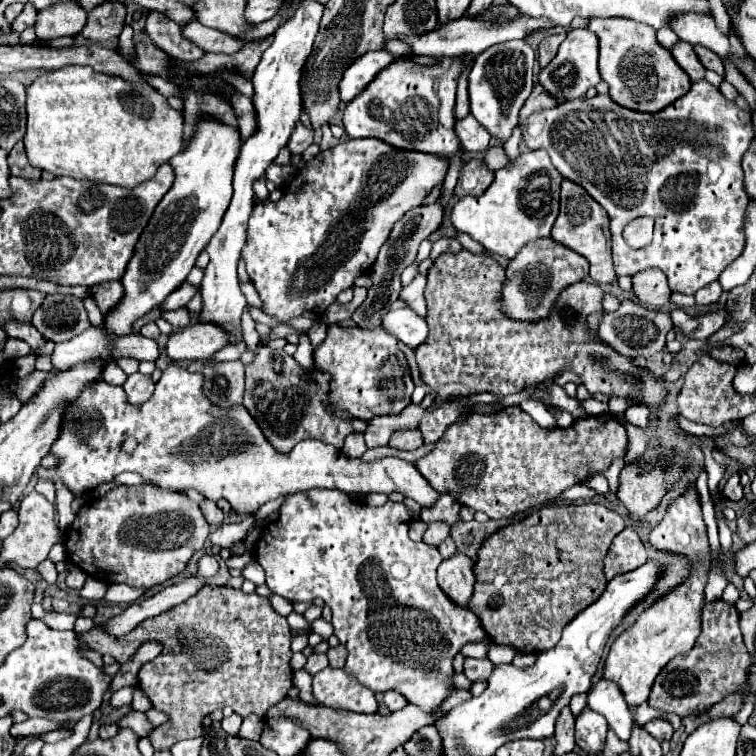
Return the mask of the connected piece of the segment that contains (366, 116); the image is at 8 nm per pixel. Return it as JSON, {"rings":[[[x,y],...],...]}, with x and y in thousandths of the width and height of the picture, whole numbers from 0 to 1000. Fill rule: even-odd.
{"rings":[[[528,74],[504,95],[504,101],[493,103],[493,111],[483,114],[483,122],[467,130],[454,146],[454,169],[462,183],[501,183],[517,193],[533,196],[533,198],[554,198],[554,201],[570,201],[581,206],[599,206],[607,196],[604,177],[599,175],[599,146],[602,146],[602,122],[604,122],[604,106],[610,95],[615,95],[618,85],[612,74],[594,77],[583,74],[578,77],[578,85],[546,85],[541,74]]]}

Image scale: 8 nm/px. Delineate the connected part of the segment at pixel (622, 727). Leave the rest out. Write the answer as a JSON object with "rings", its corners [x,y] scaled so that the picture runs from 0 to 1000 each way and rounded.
{"rings":[[[792,897],[776,915],[776,934],[782,939],[787,939],[790,944],[800,947],[806,963],[821,979],[832,979],[837,952],[832,947],[832,939],[829,939],[827,923],[821,921],[821,913],[811,902]]]}

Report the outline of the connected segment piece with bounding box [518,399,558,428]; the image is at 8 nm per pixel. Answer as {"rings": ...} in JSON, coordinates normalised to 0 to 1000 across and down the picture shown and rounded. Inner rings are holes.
{"rings":[[[700,528],[689,534],[685,534],[685,537],[692,544],[697,545],[717,566],[738,565],[733,552],[722,541],[717,532],[706,528]]]}

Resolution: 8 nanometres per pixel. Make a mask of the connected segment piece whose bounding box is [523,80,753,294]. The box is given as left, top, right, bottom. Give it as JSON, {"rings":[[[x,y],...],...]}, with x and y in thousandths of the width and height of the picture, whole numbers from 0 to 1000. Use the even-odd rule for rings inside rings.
{"rings":[[[925,106],[925,108],[917,108],[914,111],[914,119],[896,130],[890,138],[885,138],[885,143],[877,143],[874,148],[869,151],[858,151],[858,148],[843,148],[843,146],[832,146],[832,143],[824,143],[819,140],[816,135],[808,132],[808,127],[787,127],[787,130],[766,130],[766,132],[755,132],[755,135],[747,135],[747,138],[739,138],[729,146],[713,146],[708,151],[702,151],[697,159],[694,159],[694,190],[700,198],[724,198],[724,204],[729,206],[729,214],[731,220],[737,222],[737,228],[745,233],[745,235],[753,235],[758,241],[763,241],[766,246],[771,246],[806,283],[808,288],[808,310],[811,310],[811,349],[813,349],[813,360],[816,365],[837,365],[840,360],[848,360],[848,357],[856,357],[856,354],[872,354],[880,360],[882,370],[885,370],[885,381],[890,386],[901,386],[901,389],[919,389],[925,381],[935,378],[938,373],[946,373],[951,368],[951,362],[983,333],[983,325],[985,325],[985,310],[983,310],[983,283],[985,283],[985,275],[988,275],[988,267],[991,267],[991,259],[985,259],[985,243],[980,238],[980,206],[983,201],[988,198],[991,188],[996,185],[996,172],[993,172],[993,153],[983,146],[975,143],[975,138],[970,135],[962,135],[956,130],[956,124],[951,122],[951,116],[940,114],[935,106]],[[845,286],[861,286],[866,291],[866,312],[864,312],[864,320],[848,331],[840,331],[840,328],[832,328],[829,320],[824,317],[824,302],[845,288]]]}

